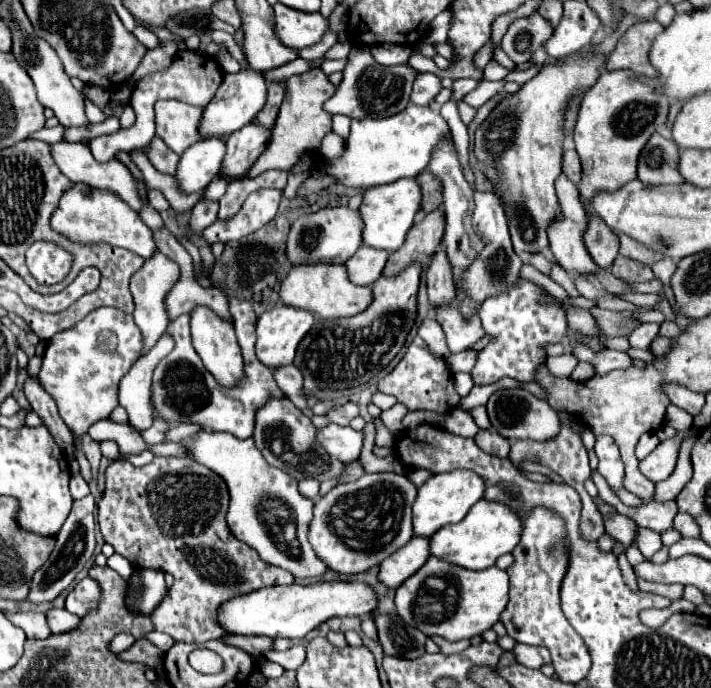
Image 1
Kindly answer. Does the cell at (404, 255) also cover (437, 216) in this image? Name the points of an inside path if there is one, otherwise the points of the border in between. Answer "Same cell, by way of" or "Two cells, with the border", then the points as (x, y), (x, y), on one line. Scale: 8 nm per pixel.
Same cell, by way of (427, 242)

